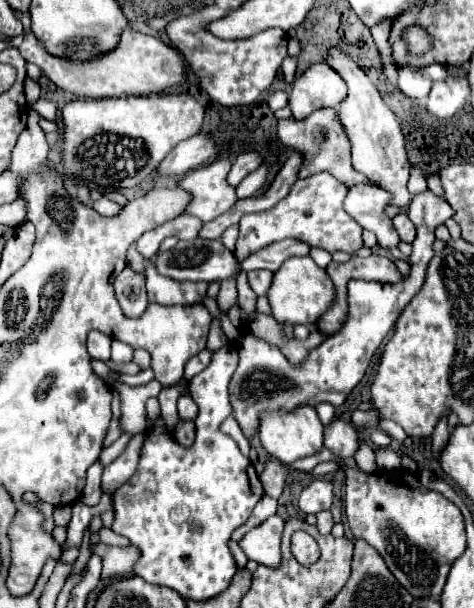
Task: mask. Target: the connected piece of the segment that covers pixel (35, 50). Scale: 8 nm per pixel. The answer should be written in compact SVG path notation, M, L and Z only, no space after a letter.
M132 28L122 32L120 44L116 46L114 52L98 60L92 60L90 64L74 64L68 60L58 60L56 56L48 56L48 52L42 48L42 44L38 44L38 40L32 34L24 38L20 52L26 58L26 62L36 62L40 70L58 88L72 92L76 96L88 96L88 98L106 98L106 96L122 96L122 94L148 96L148 94L160 94L178 88L186 80L186 62L176 48Z

